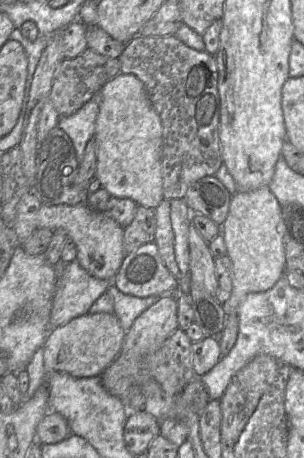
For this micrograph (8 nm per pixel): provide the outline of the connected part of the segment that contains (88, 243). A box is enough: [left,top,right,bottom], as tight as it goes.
[37,204,125,280]

